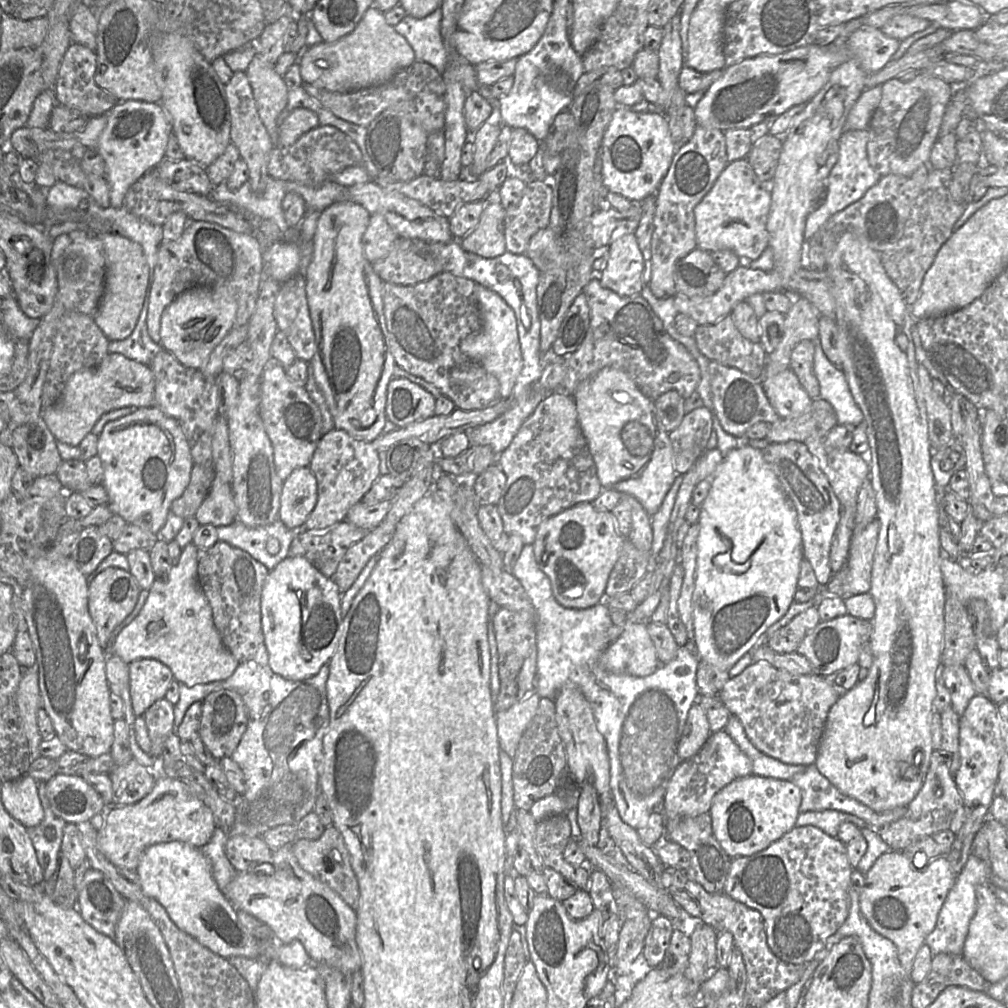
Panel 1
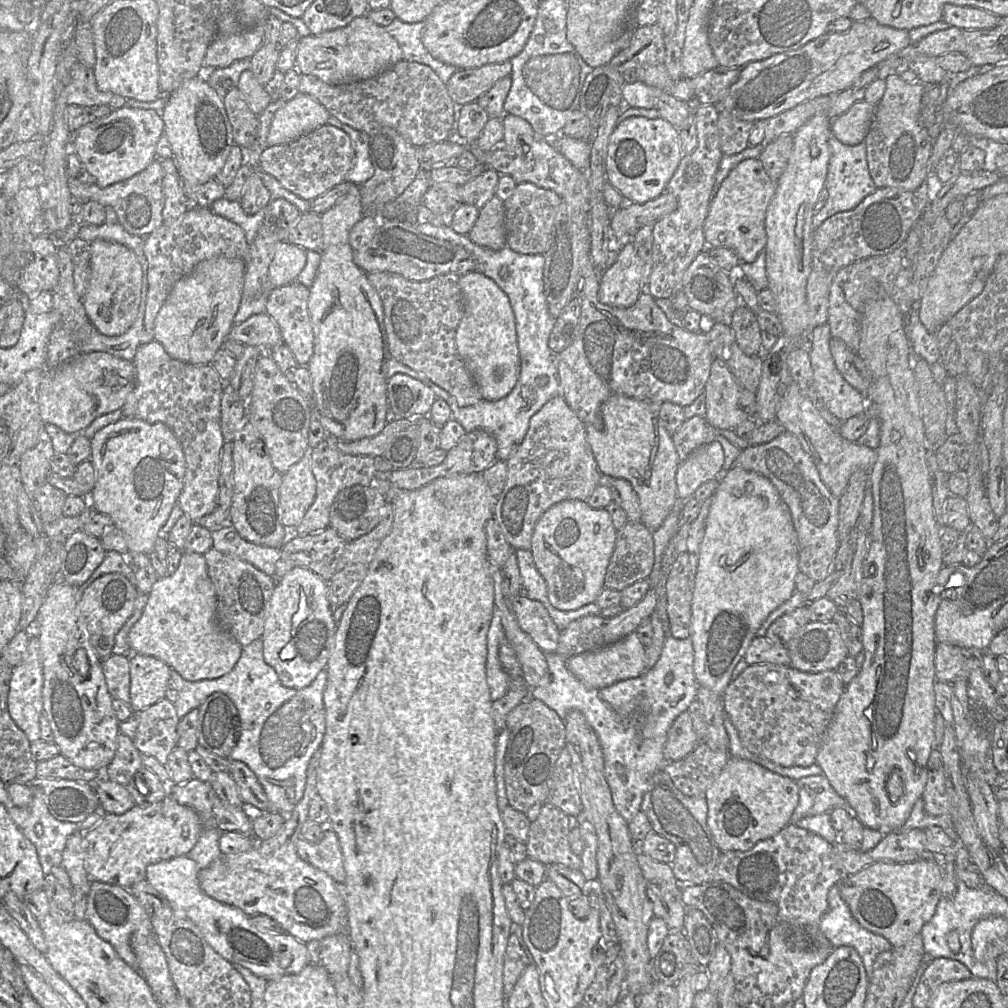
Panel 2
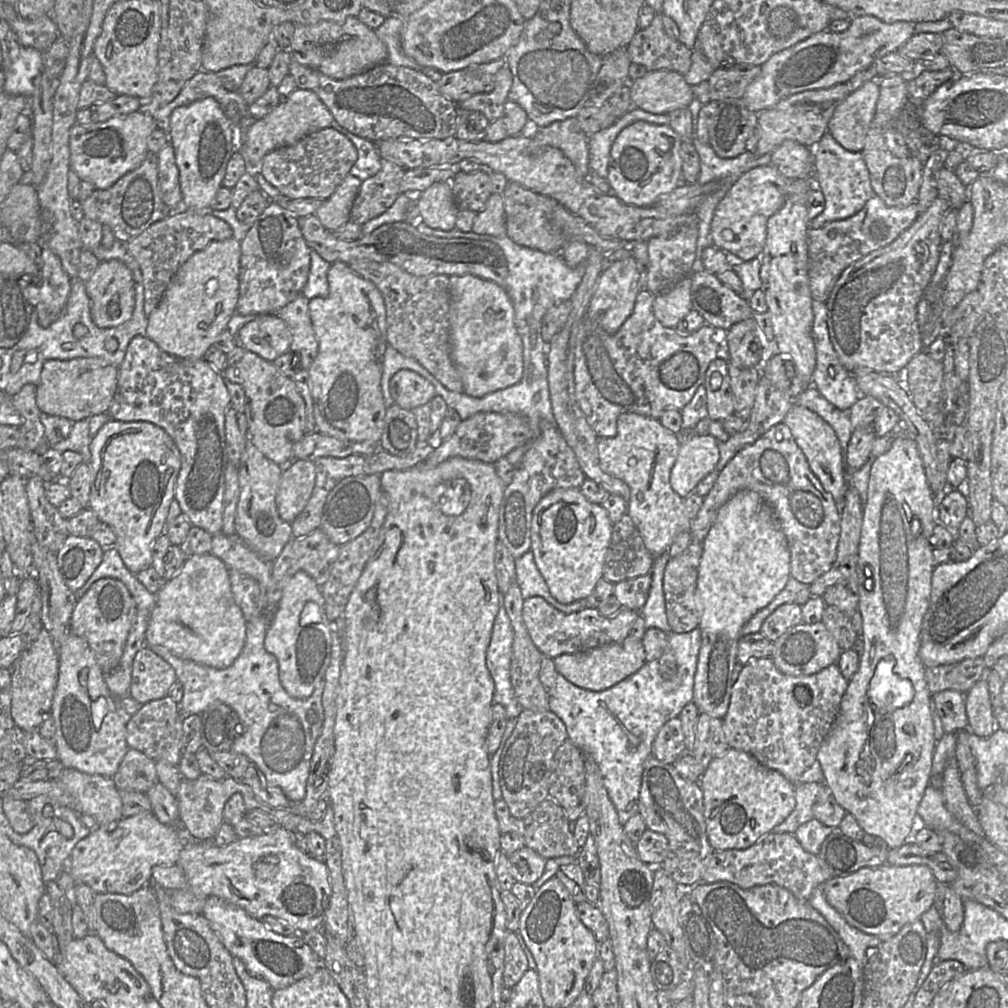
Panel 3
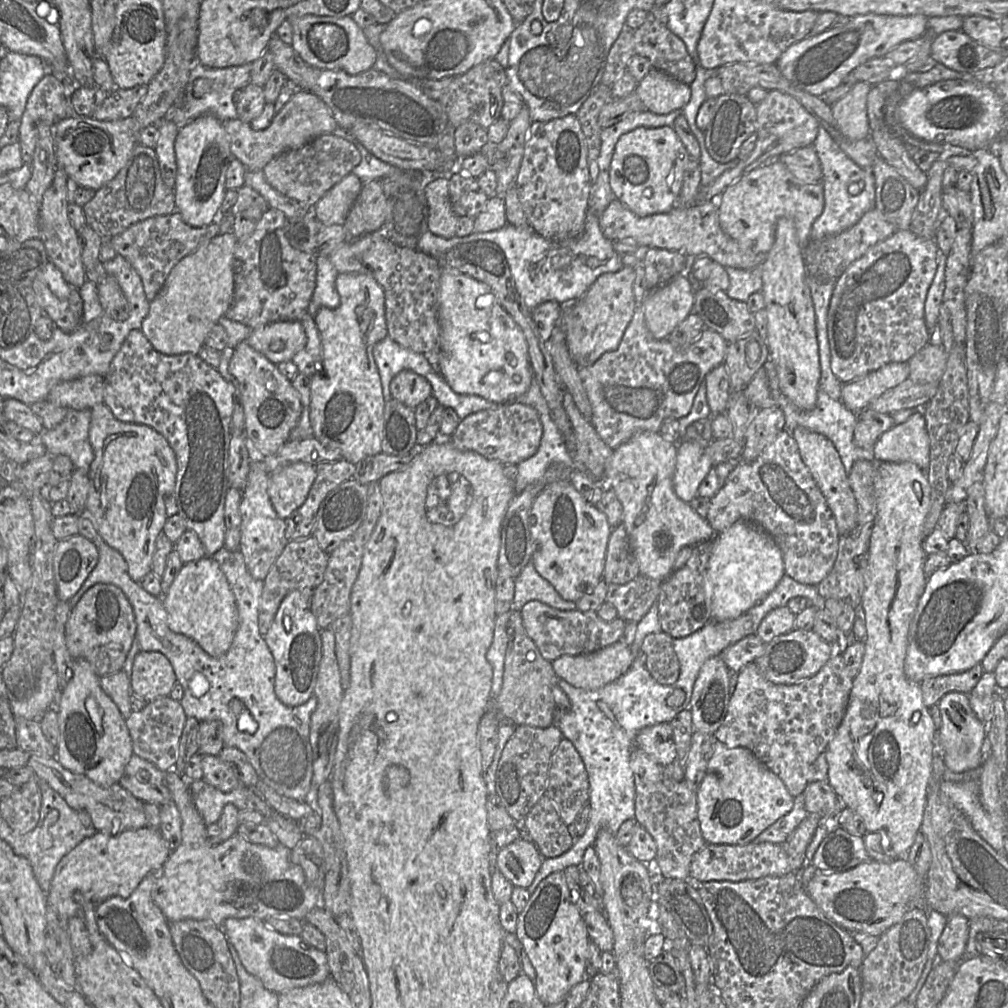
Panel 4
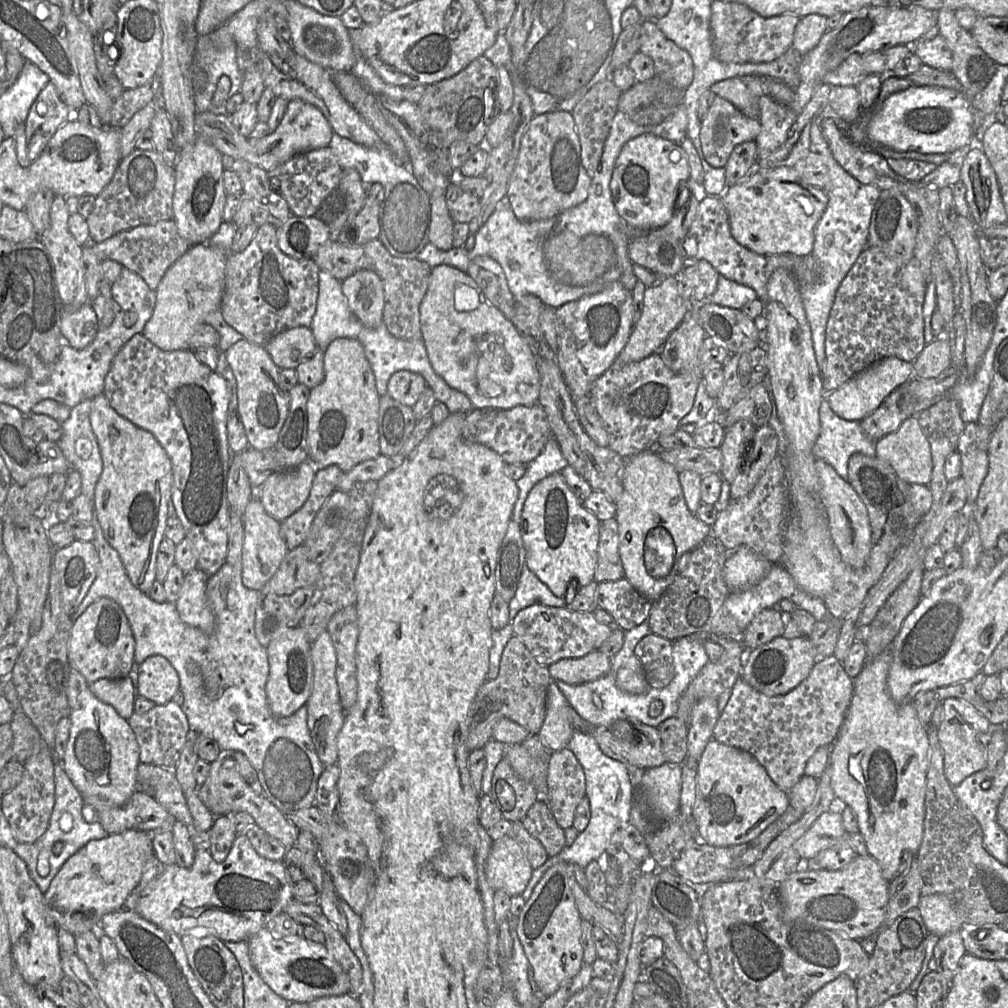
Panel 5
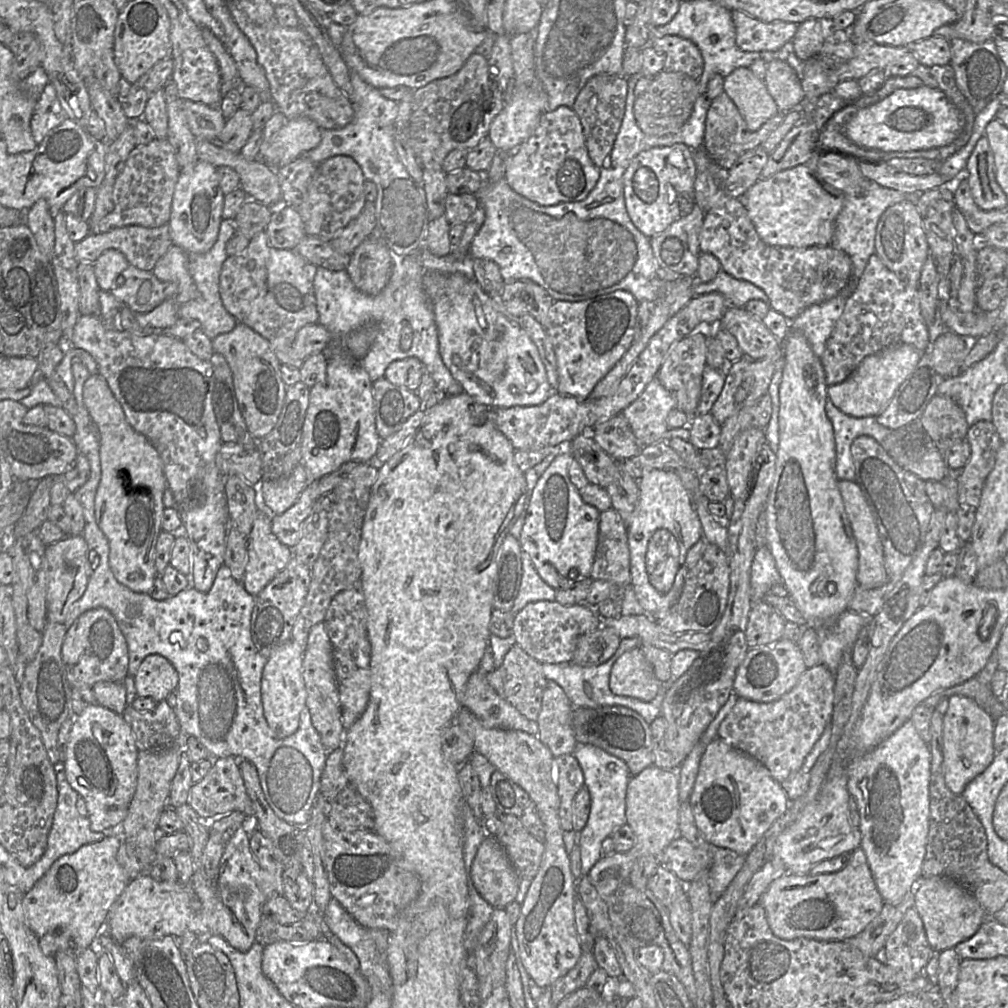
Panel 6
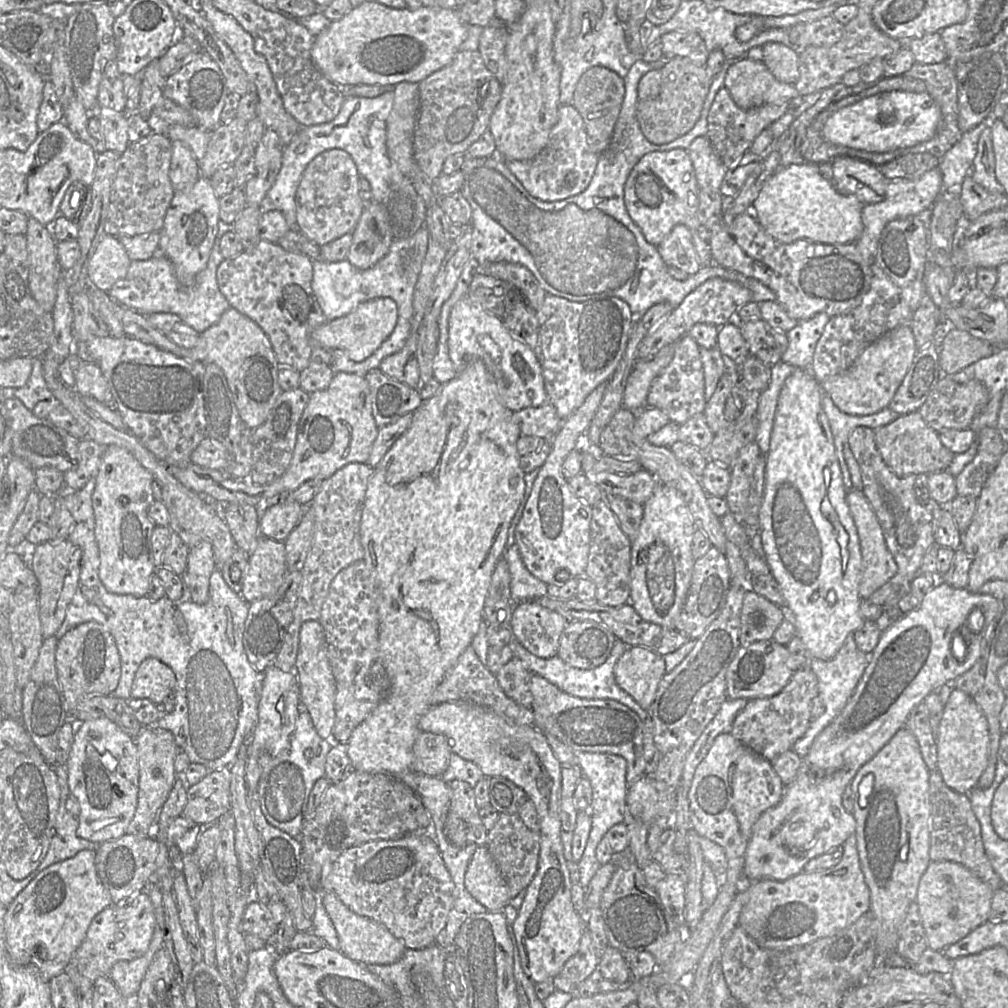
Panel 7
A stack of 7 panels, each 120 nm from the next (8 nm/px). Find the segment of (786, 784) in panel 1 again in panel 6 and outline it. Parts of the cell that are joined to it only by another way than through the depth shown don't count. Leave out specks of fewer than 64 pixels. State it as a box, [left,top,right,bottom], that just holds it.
[689,738,790,857]

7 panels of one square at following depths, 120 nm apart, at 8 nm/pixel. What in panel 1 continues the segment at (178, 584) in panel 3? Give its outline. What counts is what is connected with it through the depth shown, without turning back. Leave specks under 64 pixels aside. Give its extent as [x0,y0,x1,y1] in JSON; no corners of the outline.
[113,542,240,687]

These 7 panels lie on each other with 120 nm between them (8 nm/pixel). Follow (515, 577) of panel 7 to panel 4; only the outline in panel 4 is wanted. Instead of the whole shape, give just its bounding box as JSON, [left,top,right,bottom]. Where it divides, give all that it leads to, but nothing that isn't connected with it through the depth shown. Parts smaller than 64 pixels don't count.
[511,558,576,611]

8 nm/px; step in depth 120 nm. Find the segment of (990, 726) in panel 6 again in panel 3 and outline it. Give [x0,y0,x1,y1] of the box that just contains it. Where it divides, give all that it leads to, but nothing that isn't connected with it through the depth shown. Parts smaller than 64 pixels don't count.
[932,690,968,733]

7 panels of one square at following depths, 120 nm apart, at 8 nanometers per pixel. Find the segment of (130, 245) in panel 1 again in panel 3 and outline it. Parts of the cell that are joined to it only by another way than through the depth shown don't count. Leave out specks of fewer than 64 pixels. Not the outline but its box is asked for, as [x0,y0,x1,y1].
[85,259,135,327]

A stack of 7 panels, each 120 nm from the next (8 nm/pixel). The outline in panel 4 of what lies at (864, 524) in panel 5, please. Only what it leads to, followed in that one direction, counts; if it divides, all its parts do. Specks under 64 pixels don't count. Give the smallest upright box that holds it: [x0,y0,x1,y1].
[790,427,858,536]

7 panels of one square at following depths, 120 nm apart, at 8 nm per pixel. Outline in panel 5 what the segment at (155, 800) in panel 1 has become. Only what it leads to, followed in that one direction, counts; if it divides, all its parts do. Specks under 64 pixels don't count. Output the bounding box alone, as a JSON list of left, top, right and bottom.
[42,830,154,935]

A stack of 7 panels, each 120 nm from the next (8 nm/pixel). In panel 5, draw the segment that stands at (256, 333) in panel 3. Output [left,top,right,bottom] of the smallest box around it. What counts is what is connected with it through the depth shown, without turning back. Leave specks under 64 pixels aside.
[264,327,318,368]

